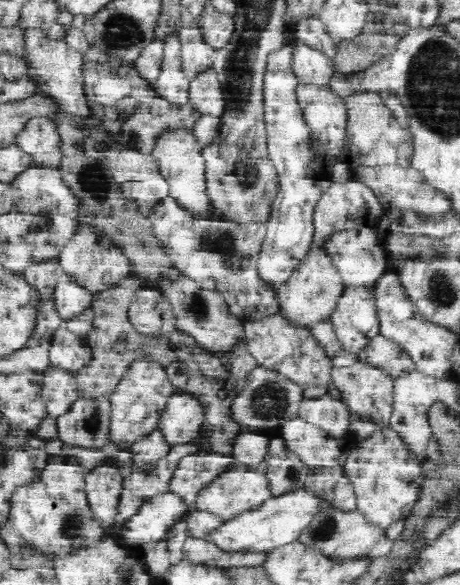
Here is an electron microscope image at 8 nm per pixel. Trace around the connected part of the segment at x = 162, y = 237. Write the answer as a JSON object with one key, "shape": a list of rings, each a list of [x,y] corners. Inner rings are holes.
{"shape":[[[170,195],[160,201],[156,207],[148,210],[145,215],[152,223],[156,239],[162,243],[164,251],[170,256],[175,267],[185,276],[198,282],[198,286],[202,289],[218,292],[224,298],[232,315],[245,323],[277,313],[274,288],[265,287],[257,272],[257,259],[267,237],[266,223],[238,223],[224,220],[213,213],[202,219],[196,212],[178,204]]]}

